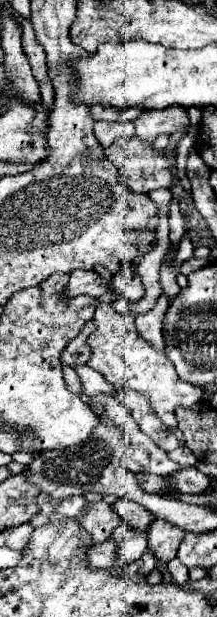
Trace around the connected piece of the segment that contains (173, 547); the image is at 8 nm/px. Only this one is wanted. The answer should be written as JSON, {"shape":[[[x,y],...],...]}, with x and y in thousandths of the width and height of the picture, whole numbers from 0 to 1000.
{"shape":[[[719,841],[682,861],[682,890],[710,896],[710,903],[747,912],[774,912],[811,903],[820,883],[848,870],[848,861],[811,851],[783,851],[756,841]]]}

